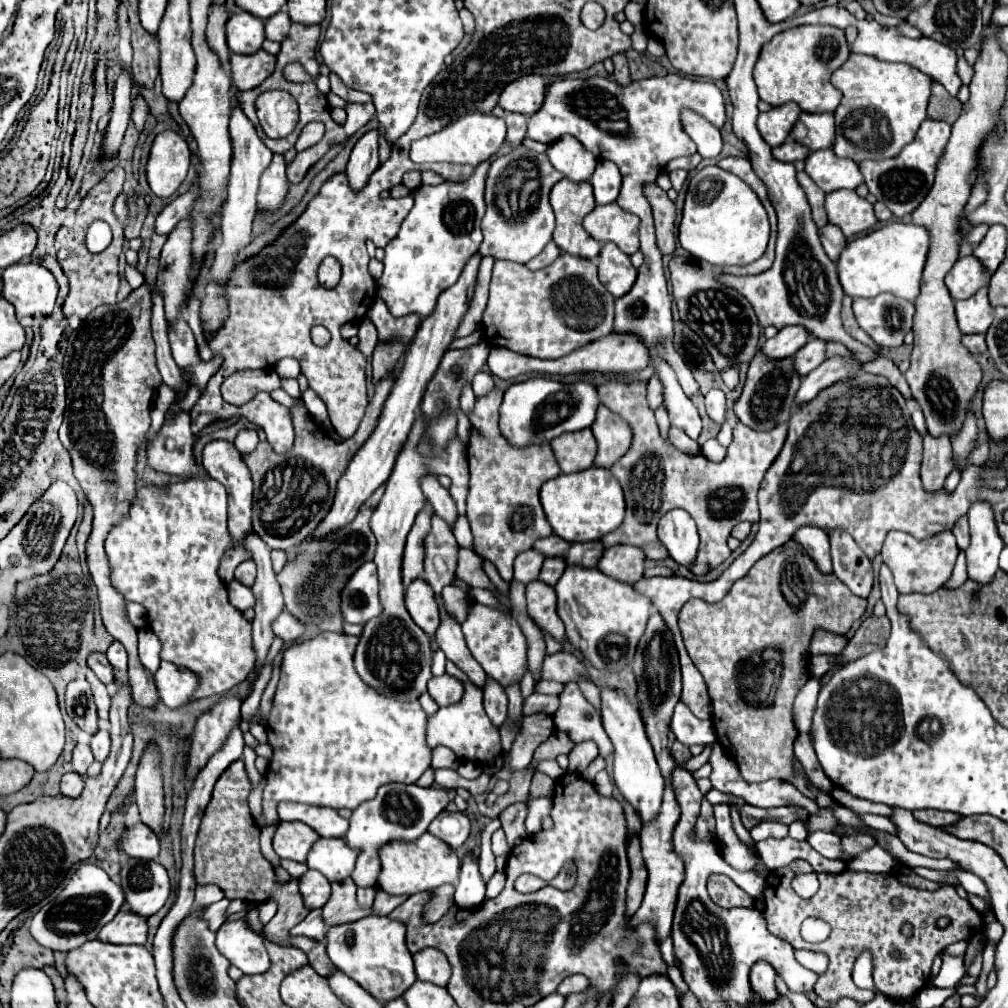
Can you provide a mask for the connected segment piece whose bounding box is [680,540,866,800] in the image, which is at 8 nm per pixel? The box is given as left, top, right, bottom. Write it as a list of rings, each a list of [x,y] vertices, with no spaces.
[[[788,542],[784,544],[782,548],[778,548],[776,552],[770,552],[768,556],[764,556],[762,560],[758,560],[750,572],[740,578],[738,582],[734,582],[734,586],[730,588],[730,592],[716,604],[710,604],[710,602],[704,602],[704,600],[698,600],[698,598],[692,598],[684,604],[684,608],[680,610],[680,630],[682,630],[682,638],[684,638],[684,646],[690,654],[690,660],[694,662],[694,666],[698,668],[698,672],[704,676],[706,680],[706,686],[708,686],[708,694],[712,698],[712,722],[714,722],[714,730],[716,730],[716,736],[718,736],[718,744],[722,744],[736,760],[738,768],[740,768],[740,774],[746,782],[764,782],[764,780],[782,780],[782,782],[790,782],[794,784],[806,798],[812,798],[816,800],[816,794],[808,788],[806,780],[802,776],[798,776],[794,772],[794,740],[798,736],[798,728],[796,728],[796,718],[794,718],[794,698],[798,694],[798,690],[808,682],[810,678],[810,672],[808,672],[808,650],[810,650],[810,640],[812,640],[812,634],[816,630],[828,630],[828,632],[834,632],[834,634],[848,634],[848,630],[852,628],[852,624],[866,612],[866,600],[860,600],[858,596],[852,596],[852,592],[840,584],[840,580],[836,580],[834,574],[822,574],[816,564],[812,562],[812,558],[800,548],[798,542]]]

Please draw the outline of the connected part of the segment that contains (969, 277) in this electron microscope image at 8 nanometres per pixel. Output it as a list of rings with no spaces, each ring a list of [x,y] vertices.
[[[964,256],[956,260],[944,282],[952,300],[966,300],[990,282],[990,274],[974,256]]]

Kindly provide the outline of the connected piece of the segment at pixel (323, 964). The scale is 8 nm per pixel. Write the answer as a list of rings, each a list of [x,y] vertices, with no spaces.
[[[236,760],[230,764],[220,780],[214,786],[212,800],[204,812],[204,820],[198,830],[196,848],[194,848],[194,876],[196,882],[202,884],[216,884],[226,898],[240,898],[248,904],[262,904],[268,898],[274,898],[278,902],[278,914],[272,918],[272,922],[264,928],[264,938],[278,944],[278,946],[294,946],[308,954],[310,966],[324,978],[334,974],[336,966],[330,962],[326,954],[326,946],[322,942],[310,940],[310,938],[298,938],[290,936],[290,928],[304,920],[304,916],[310,912],[300,896],[298,882],[292,880],[288,884],[278,884],[272,864],[262,856],[258,836],[260,828],[256,822],[252,822],[252,814],[248,808],[248,794],[250,794],[250,780],[244,768],[244,760]]]

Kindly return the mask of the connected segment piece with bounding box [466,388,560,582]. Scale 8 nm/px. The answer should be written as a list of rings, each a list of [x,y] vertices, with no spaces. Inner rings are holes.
[[[492,388],[486,396],[476,396],[474,408],[468,412],[472,434],[468,442],[470,462],[470,490],[466,502],[466,516],[472,526],[472,548],[482,560],[490,560],[500,576],[510,582],[514,576],[514,558],[532,548],[538,538],[550,536],[552,526],[540,504],[540,486],[560,474],[560,466],[552,454],[550,444],[530,444],[516,448],[498,430],[498,408],[504,392]]]

